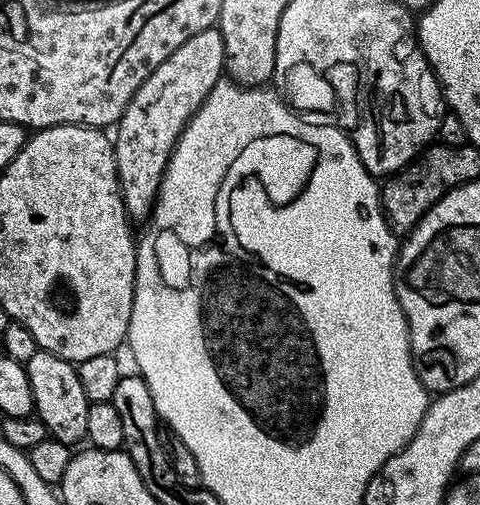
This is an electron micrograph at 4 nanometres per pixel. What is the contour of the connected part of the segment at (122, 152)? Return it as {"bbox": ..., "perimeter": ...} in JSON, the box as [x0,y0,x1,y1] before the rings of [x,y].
{"bbox":[114,27,225,221],"perimeter":[[[216,27],[202,29],[202,33],[194,33],[186,45],[174,49],[174,53],[170,53],[170,57],[142,81],[138,93],[134,93],[130,105],[126,105],[120,114],[114,127],[116,168],[120,192],[133,220],[144,221],[151,216],[176,142],[192,114],[204,104],[214,85],[221,82],[225,71],[222,33]]]}

